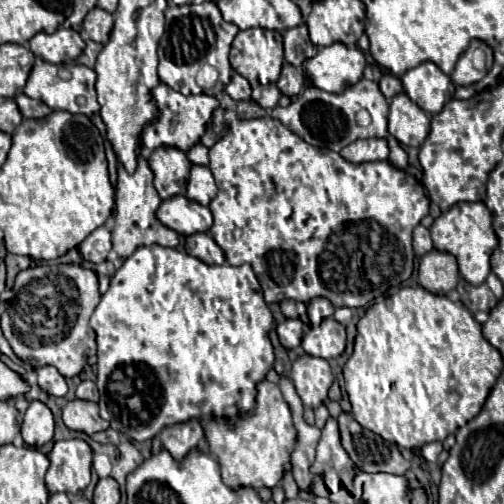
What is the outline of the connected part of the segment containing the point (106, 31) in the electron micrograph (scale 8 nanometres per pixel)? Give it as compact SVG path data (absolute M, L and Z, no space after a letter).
M94 8L88 12L88 16L84 18L84 34L94 40L94 42L100 42L100 44L106 44L108 42L108 36L110 36L110 28L114 26L114 16L102 8Z

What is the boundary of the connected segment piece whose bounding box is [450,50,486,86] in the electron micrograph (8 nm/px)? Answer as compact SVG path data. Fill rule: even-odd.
M466 50L466 52L458 58L456 68L454 68L454 72L450 74L450 78L452 78L452 82L458 84L458 86L470 86L470 84L480 82L480 80L484 78L484 74L486 74L486 72L480 72L480 70L476 70L476 68L472 66L472 50Z

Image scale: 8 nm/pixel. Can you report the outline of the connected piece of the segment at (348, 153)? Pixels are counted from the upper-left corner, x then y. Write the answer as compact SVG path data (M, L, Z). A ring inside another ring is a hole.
M368 138L368 140L356 140L340 150L340 156L346 162L362 164L362 162L376 162L388 158L388 144L382 138Z

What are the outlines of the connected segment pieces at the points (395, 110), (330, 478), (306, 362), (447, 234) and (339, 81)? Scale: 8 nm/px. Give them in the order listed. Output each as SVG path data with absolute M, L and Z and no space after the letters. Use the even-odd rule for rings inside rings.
M406 94L390 100L388 130L402 146L422 146L430 132L430 118Z
M330 418L322 428L322 438L316 448L316 462L312 466L312 472L318 474L328 488L330 484L338 482L348 490L352 490L354 476L360 472L340 444L338 422L334 418Z
M308 354L300 356L292 364L290 378L306 408L318 408L320 404L324 404L328 390L334 382L330 364L324 358L316 358Z
M460 202L452 206L448 212L444 212L440 218L434 220L430 234L434 240L434 248L456 256L464 280L468 280L474 286L486 280L486 276L490 274L490 256L498 246L498 236L494 234L492 228L490 210L482 202Z
M332 44L320 48L318 54L306 60L304 70L316 88L326 92L344 92L362 78L366 60L356 46Z

